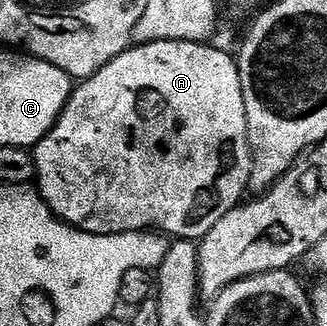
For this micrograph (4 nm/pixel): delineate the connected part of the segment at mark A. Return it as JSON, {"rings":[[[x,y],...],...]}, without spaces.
{"rings":[[[149,42],[143,46],[131,45],[130,49],[116,56],[104,68],[100,68],[100,72],[79,81],[73,87],[68,104],[56,124],[33,146],[32,153],[38,193],[50,206],[50,211],[69,226],[89,234],[123,234],[153,228],[174,240],[201,240],[210,231],[212,224],[220,220],[220,216],[224,216],[233,206],[243,201],[250,184],[248,124],[235,55],[217,50],[214,44],[200,42]]]}

